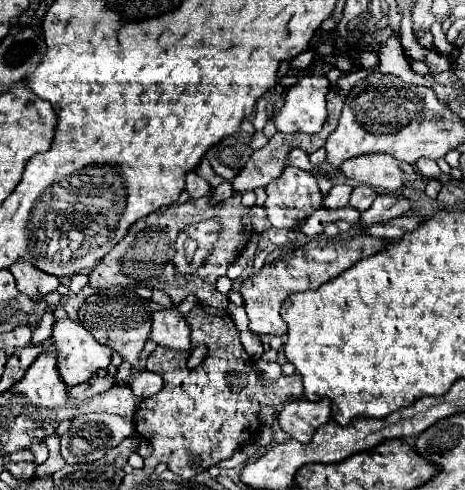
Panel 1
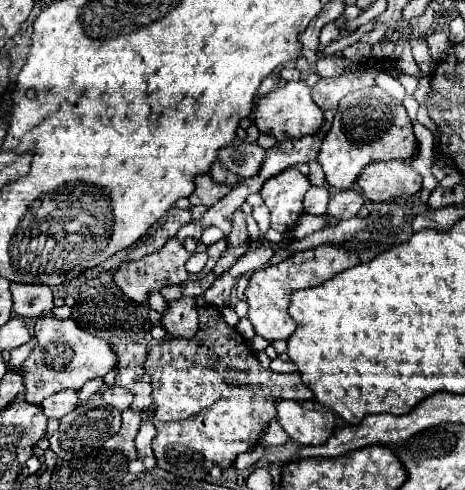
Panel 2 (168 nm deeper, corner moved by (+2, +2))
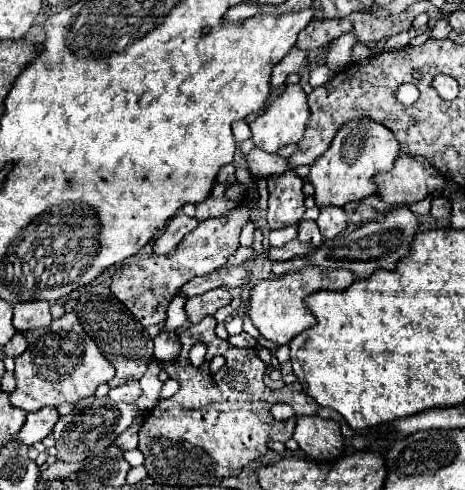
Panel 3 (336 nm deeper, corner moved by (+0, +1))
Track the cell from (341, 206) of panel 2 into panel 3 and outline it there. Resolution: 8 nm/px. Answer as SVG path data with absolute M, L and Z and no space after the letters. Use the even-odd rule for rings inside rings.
M330 205L330 207L322 209L316 223L318 223L324 239L332 239L332 237L336 237L338 233L342 233L348 227L348 213L344 211L344 207Z

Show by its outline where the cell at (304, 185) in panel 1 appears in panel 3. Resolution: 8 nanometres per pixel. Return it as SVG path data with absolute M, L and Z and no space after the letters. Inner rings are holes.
M292 169L282 173L282 175L268 179L268 193L270 193L268 225L270 225L270 229L282 229L282 227L288 227L288 225L296 225L302 219L302 215L306 213L306 205L304 205L306 197L302 193L302 185L304 185L304 181Z

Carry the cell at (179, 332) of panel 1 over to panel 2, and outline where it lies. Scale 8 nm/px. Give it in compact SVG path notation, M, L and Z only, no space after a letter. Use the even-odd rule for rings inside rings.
M180 298L170 302L168 312L162 316L160 322L166 330L168 336L172 338L194 338L198 332L198 306L196 298Z

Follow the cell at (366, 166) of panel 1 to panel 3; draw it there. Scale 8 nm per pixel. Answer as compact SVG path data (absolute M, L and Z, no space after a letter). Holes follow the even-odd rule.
M398 157L392 171L374 177L378 197L390 205L410 205L444 187L444 177L434 167L422 167L418 161Z

